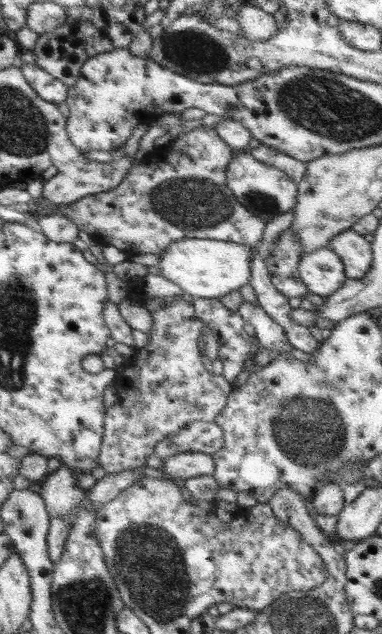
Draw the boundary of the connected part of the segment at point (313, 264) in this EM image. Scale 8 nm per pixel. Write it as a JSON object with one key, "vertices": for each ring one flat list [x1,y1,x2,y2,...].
{"vertices":[[319,248,309,254,301,254,297,270,301,282,309,288,311,294,327,298,347,280,343,260,331,248]]}

